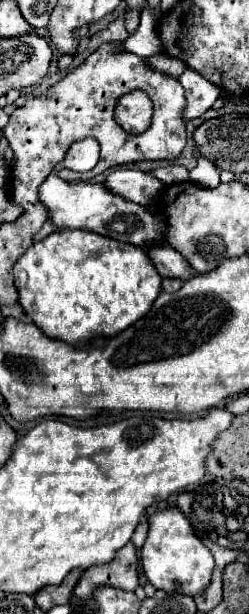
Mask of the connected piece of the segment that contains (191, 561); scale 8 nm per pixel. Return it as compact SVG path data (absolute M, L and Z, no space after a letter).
M167 508L155 512L149 518L149 536L141 548L141 566L149 582L157 590L165 592L181 592L195 596L205 586L209 586L211 570L213 570L213 554L211 550L195 536L189 520L177 508Z

